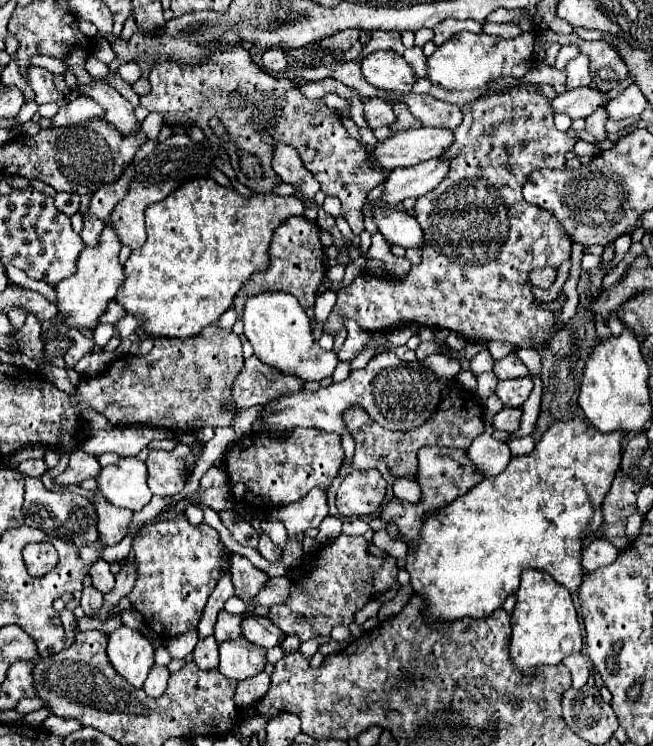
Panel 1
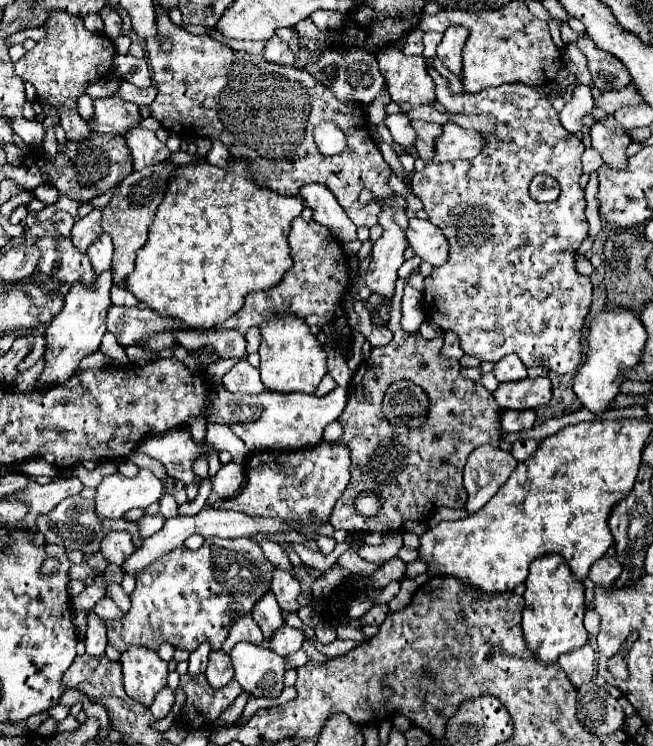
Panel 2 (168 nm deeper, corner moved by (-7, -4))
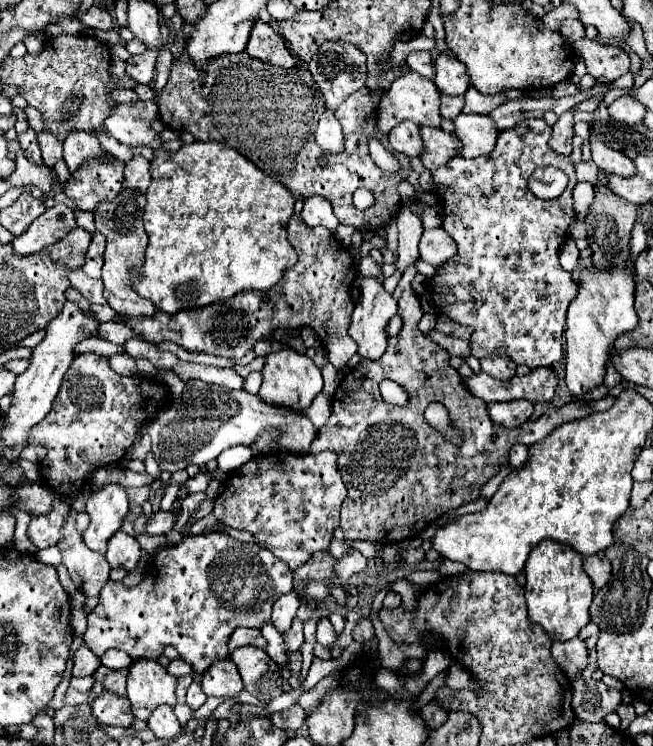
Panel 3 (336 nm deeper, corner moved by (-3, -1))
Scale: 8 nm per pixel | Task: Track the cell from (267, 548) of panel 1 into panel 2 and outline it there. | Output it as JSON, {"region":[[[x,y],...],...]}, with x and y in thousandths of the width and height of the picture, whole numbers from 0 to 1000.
{"region":[[[421,761],[415,791],[418,791],[433,820],[446,823],[446,820],[455,820],[461,815],[458,807],[455,807],[458,796],[461,796],[461,786],[458,786],[458,777],[452,772],[446,772],[443,767]]]}

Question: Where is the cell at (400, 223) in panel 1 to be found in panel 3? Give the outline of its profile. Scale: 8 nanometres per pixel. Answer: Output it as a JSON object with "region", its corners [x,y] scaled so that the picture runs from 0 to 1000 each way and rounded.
{"region":[[[675,304],[648,307],[645,323],[642,323],[642,342],[648,350],[672,358],[697,339],[700,339],[700,331],[694,320],[688,320],[688,315]]]}

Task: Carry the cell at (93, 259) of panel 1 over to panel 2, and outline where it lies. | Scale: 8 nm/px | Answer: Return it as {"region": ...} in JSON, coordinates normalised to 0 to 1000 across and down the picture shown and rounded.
{"region":[[[170,362],[152,367],[142,383],[127,383],[121,378],[109,383],[109,391],[100,397],[96,416],[81,426],[81,432],[69,445],[69,475],[66,475],[69,491],[60,501],[57,520],[93,517],[121,493],[121,485],[127,477],[152,469],[155,453],[164,445],[161,426],[164,426],[164,416],[170,413],[170,399],[167,399],[170,383],[173,383]]]}

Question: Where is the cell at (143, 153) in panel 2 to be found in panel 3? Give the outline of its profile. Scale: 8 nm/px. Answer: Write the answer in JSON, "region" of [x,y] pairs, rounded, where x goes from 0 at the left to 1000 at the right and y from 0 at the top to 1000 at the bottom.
{"region":[[[204,210],[201,216],[194,216],[194,224],[191,224],[191,245],[188,245],[188,251],[225,256],[228,245],[231,245],[228,216],[225,216],[222,210]]]}

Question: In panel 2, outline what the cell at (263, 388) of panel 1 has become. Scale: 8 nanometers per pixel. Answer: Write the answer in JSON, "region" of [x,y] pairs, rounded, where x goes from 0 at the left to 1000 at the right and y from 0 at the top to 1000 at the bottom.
{"region":[[[378,483],[363,485],[345,504],[342,517],[351,525],[369,525],[369,528],[397,528],[403,525],[403,512],[397,507],[397,496],[387,493]]]}

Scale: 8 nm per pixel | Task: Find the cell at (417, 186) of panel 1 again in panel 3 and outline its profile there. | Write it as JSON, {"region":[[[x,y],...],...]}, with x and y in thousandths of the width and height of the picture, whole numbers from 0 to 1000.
{"region":[[[550,369],[547,374],[550,374],[550,382],[553,382],[553,401],[550,401],[550,406],[544,409],[544,417],[541,417],[534,449],[550,462],[547,473],[553,479],[559,479],[559,481],[580,481],[590,473],[590,465],[593,465],[590,436],[608,420],[611,412],[608,412],[605,398],[590,390],[583,371],[556,371],[556,369]]]}

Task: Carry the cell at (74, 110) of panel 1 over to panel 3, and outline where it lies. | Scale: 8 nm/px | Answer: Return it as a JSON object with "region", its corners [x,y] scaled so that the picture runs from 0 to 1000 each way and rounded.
{"region":[[[228,135],[228,162],[225,162],[225,138],[179,138],[167,157],[158,162],[161,178],[176,184],[188,194],[222,194],[231,200],[247,197],[247,184],[231,173],[231,165],[240,160],[240,141]]]}

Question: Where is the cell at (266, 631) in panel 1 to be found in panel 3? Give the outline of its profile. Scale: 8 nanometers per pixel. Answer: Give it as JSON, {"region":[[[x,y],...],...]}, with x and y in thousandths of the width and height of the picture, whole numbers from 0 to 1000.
{"region":[[[461,830],[449,832],[446,843],[433,849],[433,857],[436,857],[436,867],[443,873],[455,873],[461,867],[461,862],[464,862],[464,835],[461,835]]]}

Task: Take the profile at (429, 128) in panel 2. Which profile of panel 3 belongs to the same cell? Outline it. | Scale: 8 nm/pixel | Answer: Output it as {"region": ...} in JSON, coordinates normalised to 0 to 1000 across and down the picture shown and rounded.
{"region":[[[645,170],[645,181],[648,181],[645,218],[657,229],[666,229],[669,224],[681,221],[691,210],[700,208],[700,197],[706,197],[697,181],[681,178],[678,173],[669,170]]]}

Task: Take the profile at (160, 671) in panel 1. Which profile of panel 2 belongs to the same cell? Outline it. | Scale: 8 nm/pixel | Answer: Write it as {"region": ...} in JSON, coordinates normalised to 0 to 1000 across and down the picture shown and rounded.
{"region":[[[256,920],[256,922],[250,922],[250,925],[237,933],[237,941],[234,941],[234,946],[231,946],[231,954],[234,954],[234,960],[237,960],[240,965],[247,965],[247,962],[253,962],[253,960],[262,954],[265,944],[268,944],[268,933],[265,933],[262,922]]]}

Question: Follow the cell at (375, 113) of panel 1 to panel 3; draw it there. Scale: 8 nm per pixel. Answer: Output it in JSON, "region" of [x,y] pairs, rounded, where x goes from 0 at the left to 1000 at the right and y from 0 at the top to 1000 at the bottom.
{"region":[[[617,162],[596,176],[596,192],[608,205],[623,210],[645,208],[645,176],[632,162]]]}

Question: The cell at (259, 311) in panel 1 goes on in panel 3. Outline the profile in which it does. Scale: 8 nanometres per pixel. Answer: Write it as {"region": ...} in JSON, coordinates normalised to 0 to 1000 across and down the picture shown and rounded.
{"region":[[[443,465],[409,473],[406,492],[400,500],[403,500],[403,513],[397,521],[397,532],[415,543],[433,543],[433,546],[467,551],[479,540],[485,527],[492,527],[492,521],[495,521],[492,497],[479,487],[479,481],[473,481],[470,476],[458,476],[455,471],[449,471]]]}

